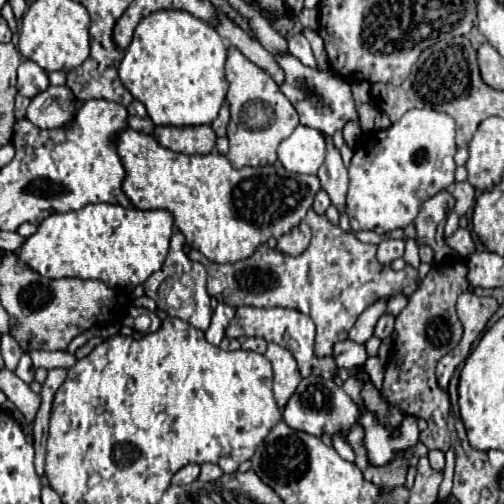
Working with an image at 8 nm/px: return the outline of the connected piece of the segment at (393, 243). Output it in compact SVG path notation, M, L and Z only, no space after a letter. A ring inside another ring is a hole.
M387 238L387 240L383 240L377 246L377 260L381 264L391 264L395 258L401 258L403 256L403 248L405 248L405 242L403 240Z

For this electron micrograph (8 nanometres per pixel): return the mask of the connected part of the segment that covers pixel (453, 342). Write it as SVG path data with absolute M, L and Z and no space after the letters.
M461 258L433 264L431 272L423 278L415 296L409 298L409 304L395 320L395 332L397 332L395 356L393 364L387 366L385 370L383 390L381 392L375 390L363 368L351 370L351 374L357 372L357 376L363 380L363 390L361 390L363 402L373 412L379 412L379 420L383 420L383 424L389 424L387 404L397 404L403 414L427 420L429 426L423 432L421 440L425 446L437 450L447 450L451 440L445 420L449 414L449 396L437 386L435 366L443 356L447 356L459 344L463 336L463 324L455 314L455 302L457 296L463 294L465 290L469 290L469 280L467 280L467 266Z

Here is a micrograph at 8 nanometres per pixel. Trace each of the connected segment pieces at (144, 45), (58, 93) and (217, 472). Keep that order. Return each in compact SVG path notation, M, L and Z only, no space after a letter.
M159 10L135 28L133 42L119 66L119 78L131 96L147 108L157 126L211 124L225 102L227 48L217 30L183 10Z
M49 86L45 92L35 96L27 108L27 118L43 128L61 128L75 116L77 98L67 86Z
M203 464L203 466L201 466L201 476L199 476L199 480L211 482L211 480L217 480L217 478L221 478L221 476L223 476L221 466L217 466L217 464Z

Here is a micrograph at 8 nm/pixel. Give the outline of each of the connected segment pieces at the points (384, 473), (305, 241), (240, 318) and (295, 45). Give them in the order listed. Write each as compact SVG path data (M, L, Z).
M397 452L397 458L387 466L369 466L365 470L365 480L379 486L385 494L389 494L395 486L402 486L406 481L408 462L401 452Z
M303 222L299 224L299 228L295 228L295 232L281 236L277 240L277 250L287 254L287 256L299 256L311 242L311 228Z
M241 306L241 308L237 308L235 318L227 326L227 336L237 338L237 340L243 340L245 336L257 336L257 338L265 338L267 342L275 342L275 344L291 350L303 378L307 378L307 376L323 376L323 378L331 380L331 378L337 376L337 364L335 364L333 358L315 358L315 354L313 354L315 324L313 324L313 320L309 316L301 314L299 310Z
M297 34L289 40L289 52L299 58L303 64L311 64L315 66L315 58L313 58L313 52L311 52L311 46L307 42L307 38L303 34Z

